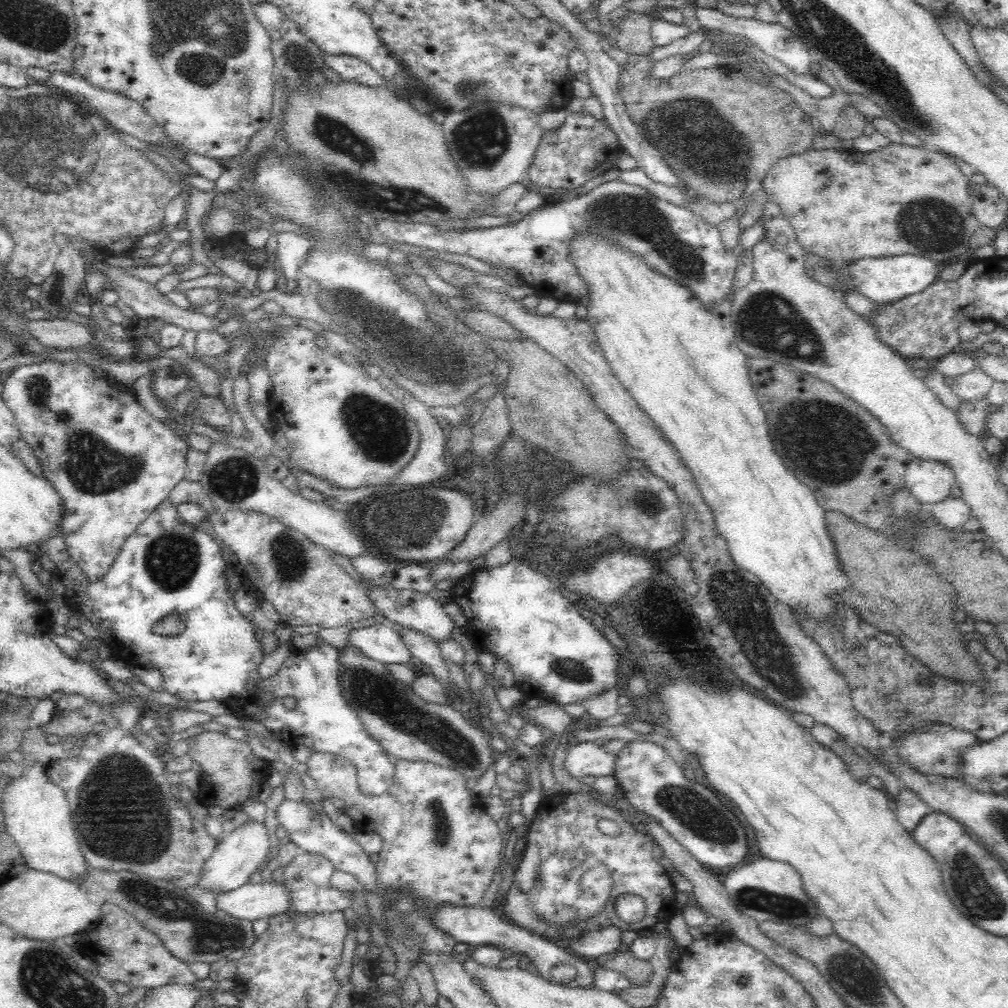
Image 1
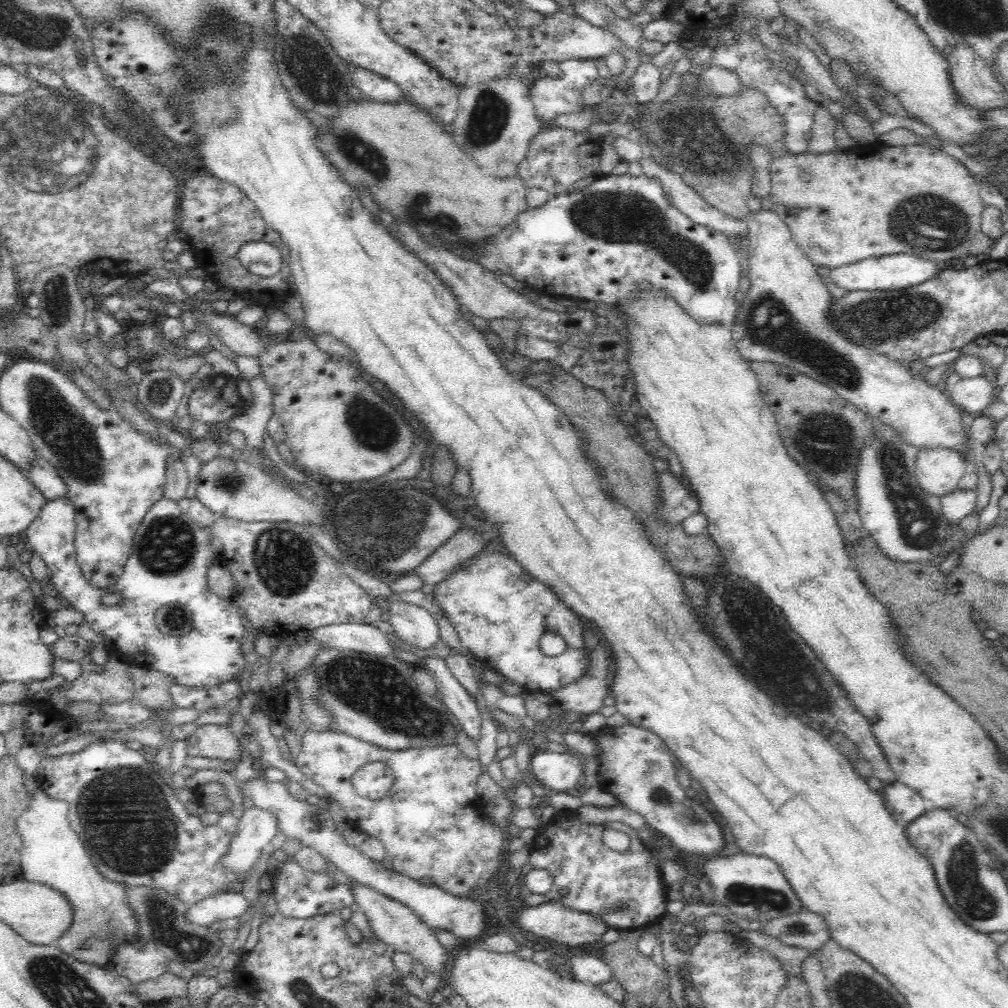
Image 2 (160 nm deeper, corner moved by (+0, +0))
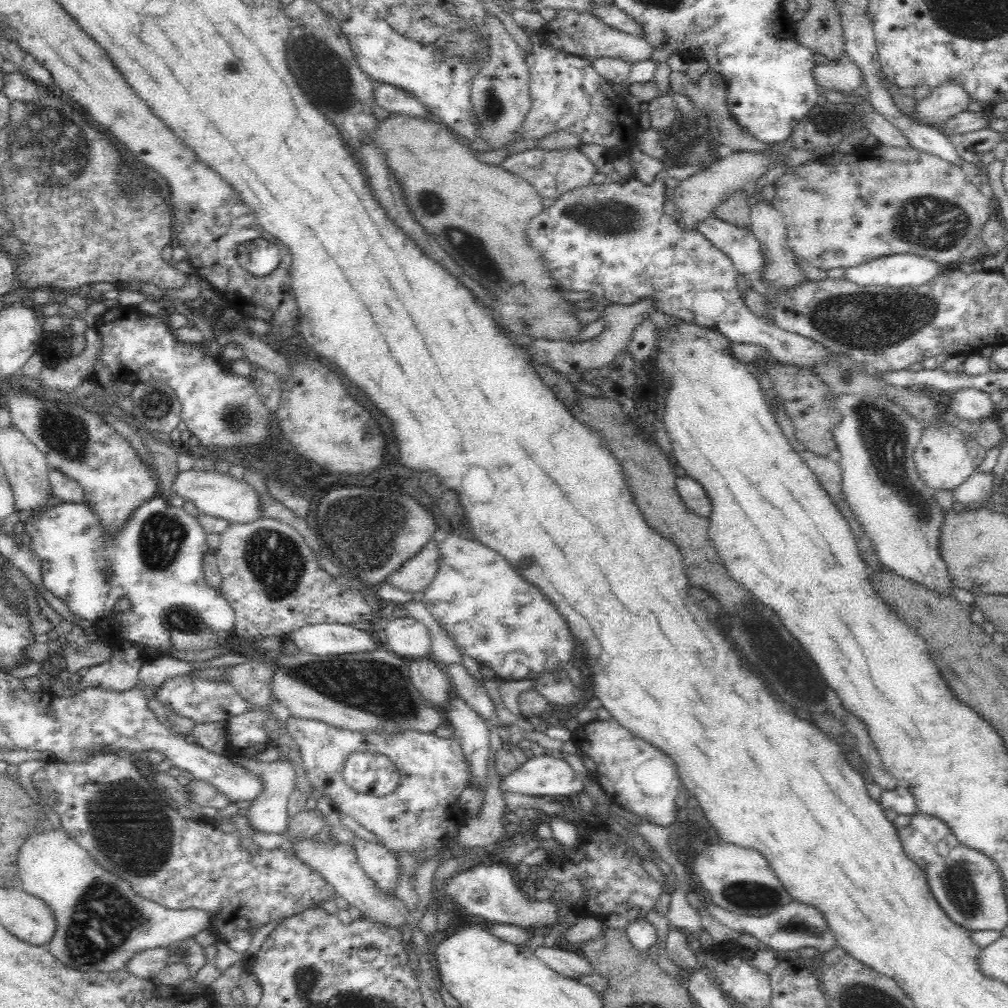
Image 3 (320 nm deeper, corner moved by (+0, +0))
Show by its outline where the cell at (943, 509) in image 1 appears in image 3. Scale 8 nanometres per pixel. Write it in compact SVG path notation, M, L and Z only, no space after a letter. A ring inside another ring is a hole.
M975 470L962 484L954 489L954 504L956 507L975 507L990 495L993 488L994 472Z

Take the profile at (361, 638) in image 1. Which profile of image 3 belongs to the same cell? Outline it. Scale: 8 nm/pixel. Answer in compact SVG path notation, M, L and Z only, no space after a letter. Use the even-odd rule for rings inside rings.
M312 624L298 628L290 639L300 653L316 656L366 653L381 647L370 631L356 630L346 624Z

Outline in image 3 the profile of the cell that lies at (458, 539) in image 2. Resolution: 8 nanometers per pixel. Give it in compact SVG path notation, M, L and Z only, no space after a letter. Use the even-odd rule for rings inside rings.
M430 539L422 546L422 550L418 550L418 554L414 554L406 562L402 562L392 574L388 574L383 583L411 593L423 591L436 576L438 562L438 541Z

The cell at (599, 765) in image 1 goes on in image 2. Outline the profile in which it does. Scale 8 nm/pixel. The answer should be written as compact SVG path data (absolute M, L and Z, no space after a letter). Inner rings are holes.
M549 748L532 751L528 770L534 779L557 793L578 792L578 778L582 774L582 755L560 754Z

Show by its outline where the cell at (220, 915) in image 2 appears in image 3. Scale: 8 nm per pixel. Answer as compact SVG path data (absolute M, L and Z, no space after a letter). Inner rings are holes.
M50 826L46 828L46 832L42 833L32 833L19 848L19 854L16 858L17 867L19 868L20 874L20 885L19 887L22 891L38 897L40 900L44 901L44 904L48 905L52 909L52 915L54 915L54 921L56 921L56 930L54 931L54 936L50 939L50 942L43 945L44 948L50 950L50 954L58 959L60 963L74 968L74 970L79 970L82 972L114 972L119 970L127 970L128 961L139 952L148 950L149 948L169 948L170 945L178 941L183 941L184 939L193 937L198 932L208 929L208 924L210 924L210 918L212 915L206 911L200 909L186 909L186 910L170 910L169 908L163 907L151 900L146 900L142 898L138 893L133 891L132 885L128 881L117 877L115 874L108 872L103 866L97 864L97 862L80 847L74 839L68 837L67 833L56 832Z

